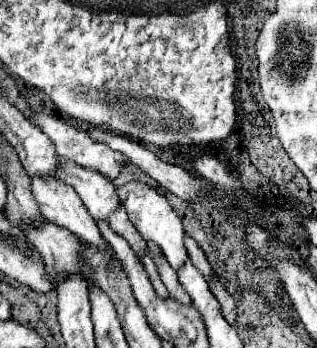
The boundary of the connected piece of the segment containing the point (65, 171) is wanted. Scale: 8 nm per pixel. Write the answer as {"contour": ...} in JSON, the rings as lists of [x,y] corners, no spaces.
{"contour":[[[64,161],[60,163],[60,171],[56,171],[56,179],[76,189],[78,197],[88,207],[88,213],[94,219],[106,219],[112,211],[120,207],[120,199],[112,181],[104,179],[92,169],[84,169],[72,161]]]}

